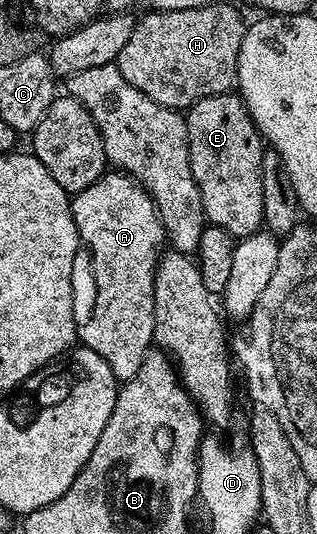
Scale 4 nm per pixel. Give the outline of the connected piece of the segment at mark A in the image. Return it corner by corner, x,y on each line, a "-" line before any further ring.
106,172
94,184
90,184
90,188
82,188
82,192
78,192
71,199
72,215
74,216
74,224
80,233
80,241
86,247
86,254
92,257
92,282
96,285
96,295
92,298
92,315
88,319
81,321
78,326
79,341
86,348
90,348
94,352
98,352
98,356
102,356
102,360
106,360
106,364
110,364
110,372
114,372
117,380
127,380
132,378
138,372
138,368
142,368
142,360
148,355
148,351
153,349
153,332
154,332
154,280
158,259
158,249
156,246
163,247
166,242
164,225
160,219
160,214
156,211
156,205
152,197
144,191
136,182
135,178
123,172

